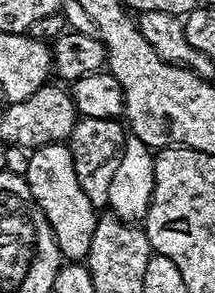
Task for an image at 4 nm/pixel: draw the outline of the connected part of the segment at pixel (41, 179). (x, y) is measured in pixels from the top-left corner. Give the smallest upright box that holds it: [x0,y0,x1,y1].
[25,144,97,262]

